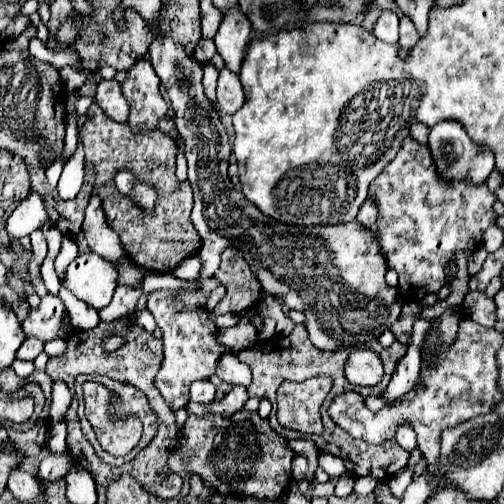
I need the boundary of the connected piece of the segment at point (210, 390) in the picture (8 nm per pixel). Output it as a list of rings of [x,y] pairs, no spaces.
[[[198,380],[190,388],[190,400],[198,402],[198,404],[212,404],[214,402],[214,392],[216,392],[214,384],[210,384],[208,380]]]

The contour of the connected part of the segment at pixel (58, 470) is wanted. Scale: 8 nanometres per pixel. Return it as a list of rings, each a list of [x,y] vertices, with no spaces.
[[[50,454],[40,464],[40,478],[42,480],[60,480],[72,468],[72,460],[66,454]]]

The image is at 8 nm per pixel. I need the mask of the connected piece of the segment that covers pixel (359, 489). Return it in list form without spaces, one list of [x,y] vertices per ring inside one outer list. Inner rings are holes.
[[[362,476],[362,478],[356,478],[356,486],[354,486],[354,492],[360,494],[360,496],[366,496],[366,494],[372,494],[372,490],[376,488],[378,480],[372,478],[372,476]]]

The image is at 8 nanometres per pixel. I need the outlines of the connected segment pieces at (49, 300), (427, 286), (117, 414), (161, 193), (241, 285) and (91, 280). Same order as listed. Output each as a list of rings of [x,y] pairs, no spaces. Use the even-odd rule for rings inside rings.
[[[44,296],[36,308],[30,308],[26,318],[20,322],[26,338],[38,338],[42,342],[54,338],[66,338],[68,332],[62,328],[64,304],[58,296]]]
[[[410,136],[402,142],[400,152],[394,160],[382,170],[376,182],[370,184],[370,198],[374,198],[378,206],[378,222],[376,234],[382,248],[382,256],[388,268],[394,268],[400,278],[400,292],[412,292],[416,298],[424,294],[438,292],[444,286],[444,278],[448,276],[448,264],[454,262],[456,250],[478,250],[482,244],[482,234],[496,222],[496,214],[492,212],[492,204],[496,196],[488,190],[486,184],[468,186],[464,182],[444,182],[434,170],[430,152],[424,144],[412,140]]]
[[[96,376],[96,380],[100,384],[104,384],[112,394],[114,394],[114,400],[112,400],[112,406],[110,406],[110,412],[114,418],[128,418],[128,416],[136,416],[142,420],[142,426],[144,426],[144,440],[140,440],[140,444],[136,446],[136,454],[146,448],[150,444],[150,440],[156,436],[158,432],[158,418],[154,414],[154,410],[150,408],[146,396],[132,388],[130,384],[120,384],[116,380],[110,380],[106,376]]]
[[[90,108],[90,120],[82,130],[82,148],[86,152],[86,160],[96,170],[96,190],[102,198],[102,206],[108,218],[108,224],[120,234],[120,240],[126,248],[128,258],[150,272],[170,272],[184,258],[194,254],[200,248],[198,234],[190,222],[192,210],[192,188],[188,182],[178,184],[176,178],[176,158],[174,158],[174,142],[160,132],[132,134],[126,124],[110,120],[102,108]],[[118,170],[130,170],[136,180],[144,184],[152,184],[158,192],[158,200],[152,212],[138,208],[128,196],[122,196],[114,186],[114,174]]]
[[[226,248],[220,258],[222,262],[220,268],[214,272],[214,278],[224,284],[228,292],[226,298],[222,298],[222,302],[214,308],[214,314],[242,314],[256,306],[262,288],[258,280],[254,280],[248,262],[244,262],[244,258],[234,248]]]
[[[86,252],[68,266],[64,284],[76,298],[100,310],[110,304],[118,286],[118,276],[110,262],[94,252]]]

